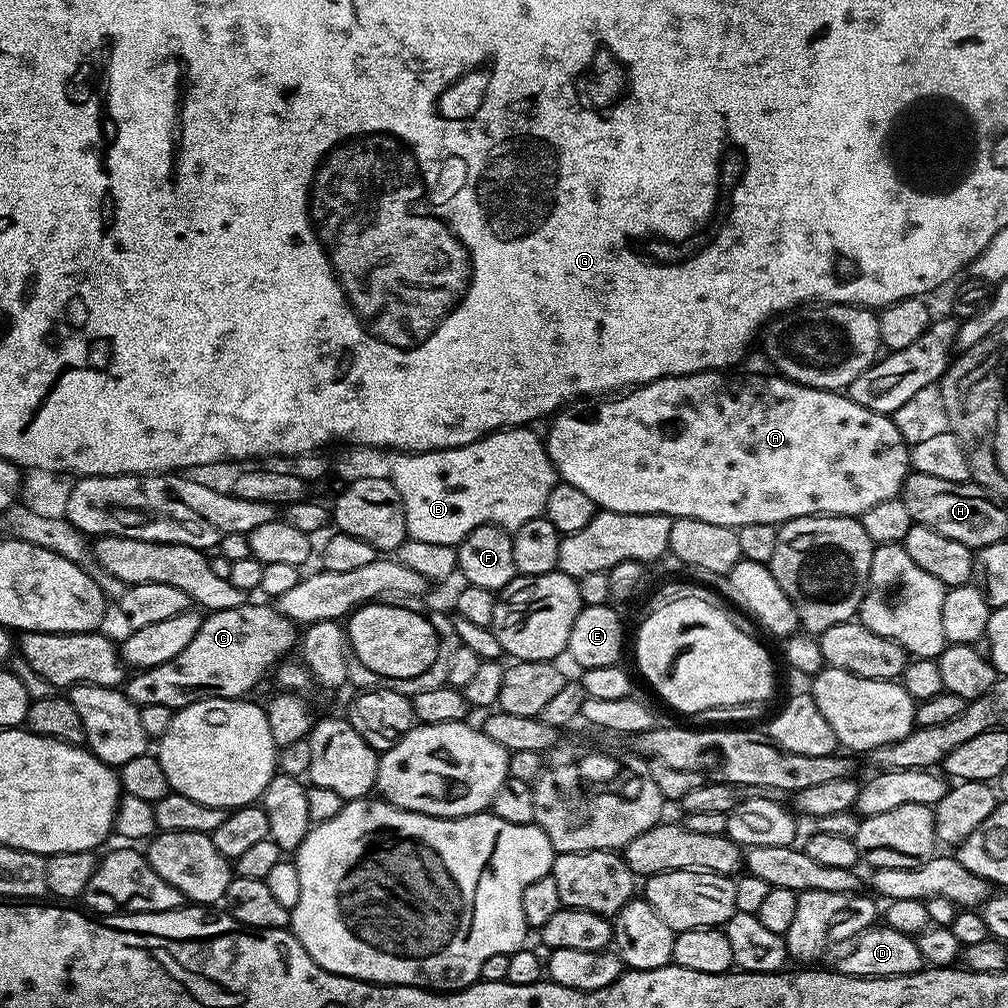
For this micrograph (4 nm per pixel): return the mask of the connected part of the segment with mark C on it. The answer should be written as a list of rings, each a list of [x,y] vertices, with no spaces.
[[[246,602],[242,606],[234,606],[234,610],[208,612],[204,616],[202,626],[198,626],[198,634],[194,634],[194,639],[175,658],[170,658],[170,662],[162,662],[162,666],[137,671],[133,675],[136,677],[133,680],[131,677],[127,681],[126,691],[130,702],[134,702],[140,708],[166,706],[173,710],[179,710],[199,700],[209,700],[210,698],[222,698],[223,700],[244,698],[249,695],[248,691],[251,688],[258,687],[267,676],[269,679],[273,669],[287,657],[284,655],[291,648],[293,651],[297,644],[297,625],[284,617],[271,603],[252,604],[252,602]]]

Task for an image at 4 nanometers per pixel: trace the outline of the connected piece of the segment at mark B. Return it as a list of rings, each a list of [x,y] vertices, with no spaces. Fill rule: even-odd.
[[[528,426],[502,428],[466,446],[443,448],[437,452],[405,452],[395,458],[390,479],[402,498],[409,537],[418,542],[458,546],[466,534],[478,526],[497,524],[499,528],[518,529],[526,522],[544,516],[546,498],[550,498],[550,490],[558,483],[545,441]]]

